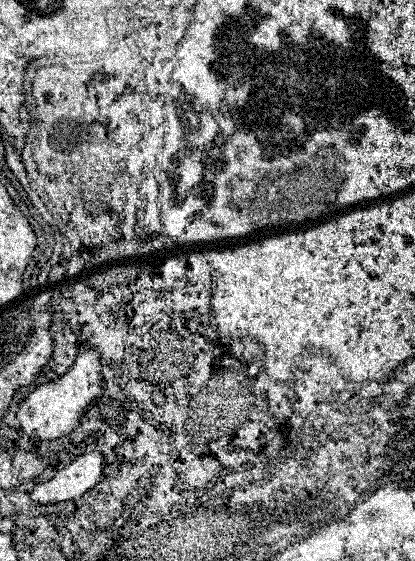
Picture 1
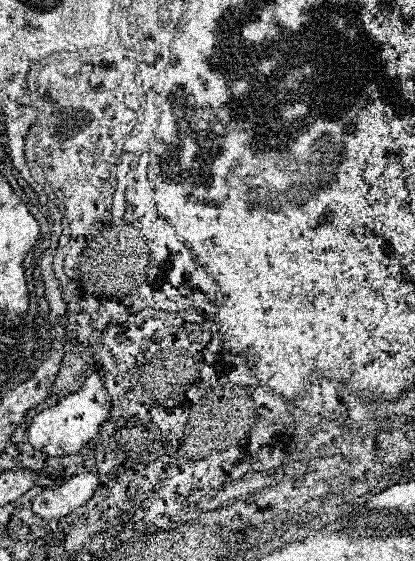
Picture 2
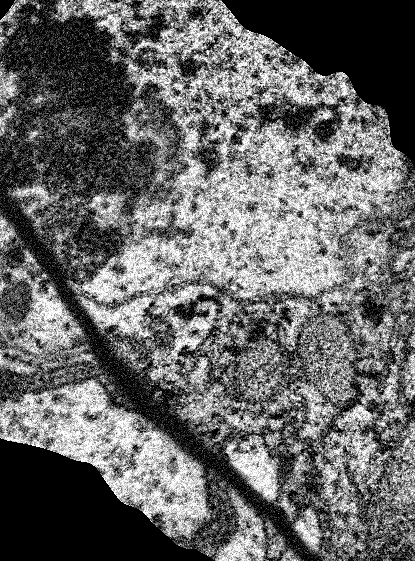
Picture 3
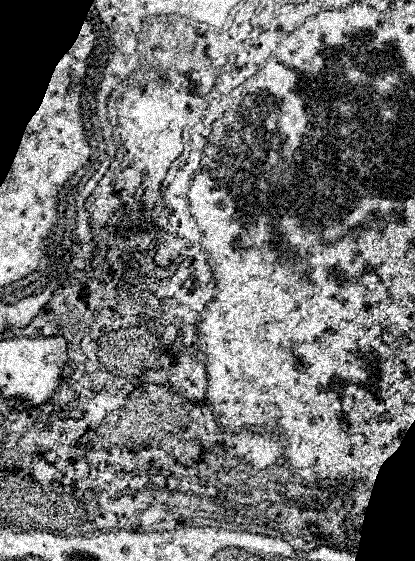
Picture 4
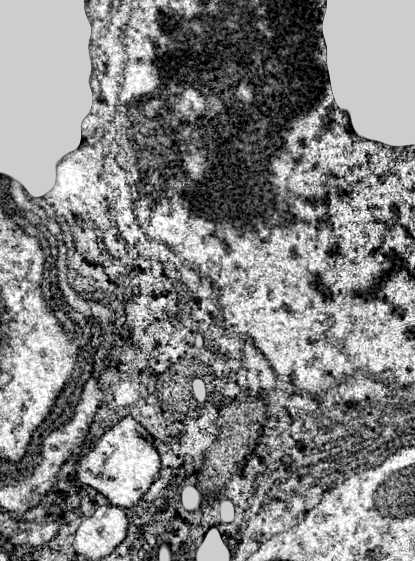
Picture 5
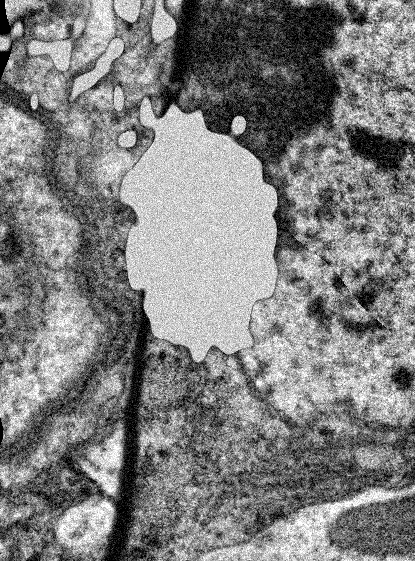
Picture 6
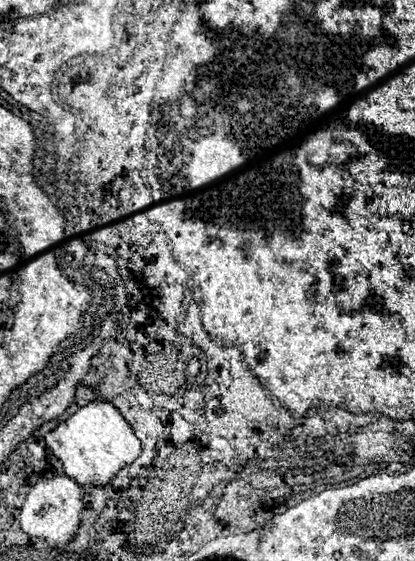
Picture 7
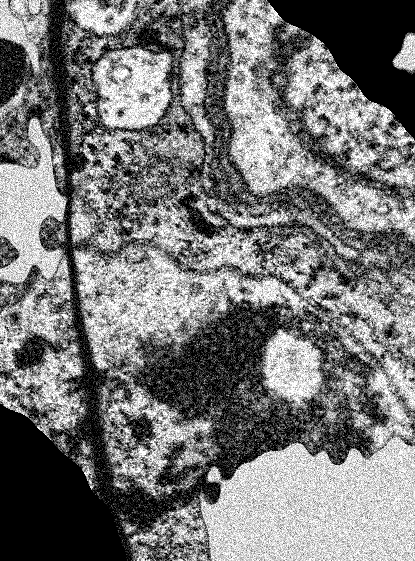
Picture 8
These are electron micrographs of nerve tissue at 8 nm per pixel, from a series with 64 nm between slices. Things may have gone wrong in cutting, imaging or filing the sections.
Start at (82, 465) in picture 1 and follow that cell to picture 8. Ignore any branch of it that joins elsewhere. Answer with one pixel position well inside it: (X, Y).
(105, 6)

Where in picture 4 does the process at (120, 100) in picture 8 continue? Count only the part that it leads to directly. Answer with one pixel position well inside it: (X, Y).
(28, 371)

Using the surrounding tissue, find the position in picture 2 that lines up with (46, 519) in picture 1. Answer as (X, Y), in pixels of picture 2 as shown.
(49, 529)

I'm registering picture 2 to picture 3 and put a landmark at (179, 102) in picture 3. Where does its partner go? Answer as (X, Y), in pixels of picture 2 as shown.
(354, 167)

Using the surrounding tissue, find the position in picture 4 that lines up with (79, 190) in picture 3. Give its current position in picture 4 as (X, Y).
(300, 158)

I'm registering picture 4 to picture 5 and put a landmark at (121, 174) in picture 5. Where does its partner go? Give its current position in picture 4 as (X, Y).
(201, 144)

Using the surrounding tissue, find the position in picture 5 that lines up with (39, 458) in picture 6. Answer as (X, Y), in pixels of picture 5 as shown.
(46, 480)

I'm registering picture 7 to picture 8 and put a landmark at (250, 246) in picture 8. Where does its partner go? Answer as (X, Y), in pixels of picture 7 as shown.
(140, 256)

